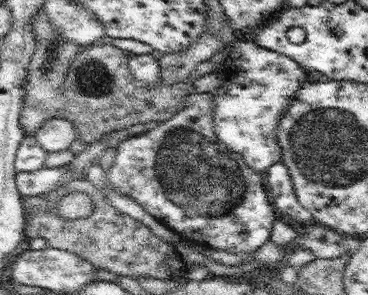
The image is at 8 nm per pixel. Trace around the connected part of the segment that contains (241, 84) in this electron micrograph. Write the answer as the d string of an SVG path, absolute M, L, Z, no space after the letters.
M237 39L234 44L228 44L224 51L241 69L231 71L227 82L214 91L216 129L224 143L242 154L248 165L257 172L268 174L274 165L284 160L278 129L288 114L293 98L308 83L307 71L292 57L266 48L256 40Z

